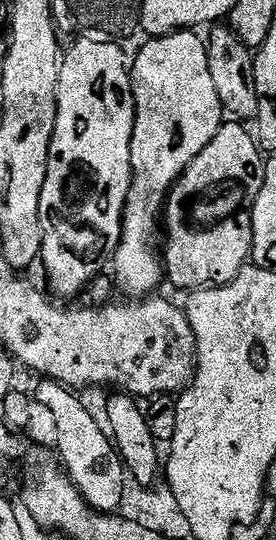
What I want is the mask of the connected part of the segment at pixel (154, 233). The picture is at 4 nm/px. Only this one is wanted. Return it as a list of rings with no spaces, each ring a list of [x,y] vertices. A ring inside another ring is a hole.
[[[180,31],[178,33],[167,33],[164,37],[153,37],[144,40],[144,45],[140,47],[139,54],[135,57],[135,65],[130,66],[131,90],[133,91],[133,99],[135,100],[135,122],[133,123],[133,139],[131,140],[131,190],[127,196],[125,203],[125,211],[123,212],[123,230],[121,231],[121,239],[119,245],[115,249],[113,258],[114,288],[124,293],[127,299],[143,299],[148,295],[154,294],[159,284],[165,281],[165,266],[161,256],[161,250],[165,245],[165,229],[161,222],[165,217],[165,206],[167,203],[167,195],[170,193],[175,182],[178,181],[184,171],[189,167],[189,163],[193,163],[193,159],[197,159],[197,155],[201,155],[201,151],[205,151],[207,144],[215,138],[217,131],[225,124],[225,110],[218,98],[216,84],[213,83],[212,72],[209,71],[209,55],[207,54],[208,42],[198,37],[195,31]]]

